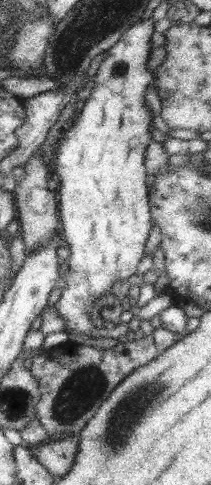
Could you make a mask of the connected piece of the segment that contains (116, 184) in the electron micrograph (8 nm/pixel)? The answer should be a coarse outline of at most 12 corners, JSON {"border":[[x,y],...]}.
{"border":[[155,23],[108,49],[54,166],[69,244],[55,306],[136,273],[153,225],[144,155]]}

